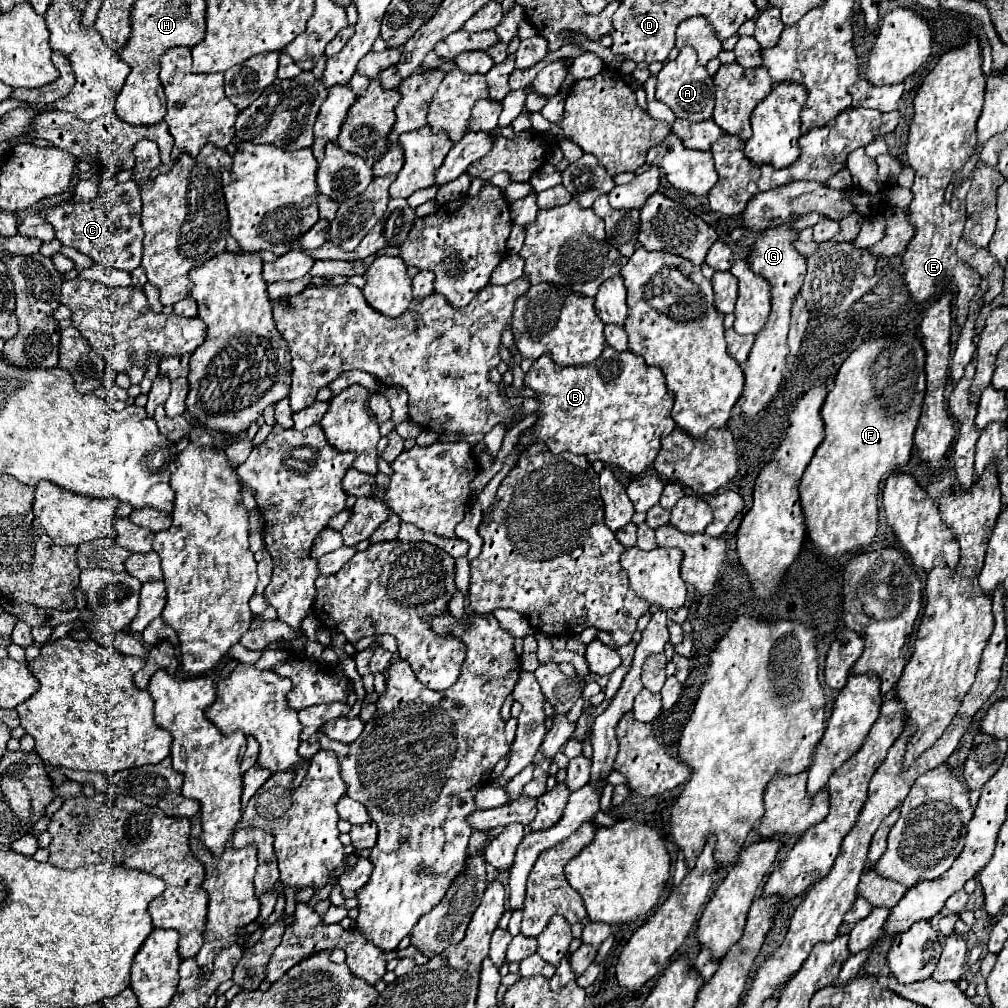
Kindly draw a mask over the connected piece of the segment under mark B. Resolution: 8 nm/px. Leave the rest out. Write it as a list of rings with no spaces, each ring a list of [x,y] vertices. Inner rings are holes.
[[[607,346],[601,356],[589,364],[589,366],[567,366],[567,368],[559,368],[553,360],[551,360],[551,354],[543,354],[541,358],[537,358],[531,366],[531,370],[525,374],[525,386],[535,390],[535,400],[539,402],[539,408],[537,408],[537,420],[535,424],[531,426],[531,444],[535,442],[543,442],[551,454],[559,454],[559,452],[571,452],[571,454],[583,454],[587,458],[587,462],[595,462],[595,460],[601,460],[605,464],[613,464],[613,466],[619,466],[631,474],[641,474],[647,466],[653,464],[653,460],[657,458],[659,454],[659,448],[661,448],[661,438],[665,438],[667,434],[671,434],[675,430],[675,422],[671,418],[671,408],[673,408],[673,396],[665,390],[665,380],[663,380],[663,372],[655,366],[647,366],[643,358],[635,356],[633,352],[617,352],[615,348]]]

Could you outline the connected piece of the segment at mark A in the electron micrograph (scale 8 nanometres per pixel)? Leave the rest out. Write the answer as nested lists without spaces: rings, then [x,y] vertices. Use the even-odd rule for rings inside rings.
[[[681,48],[675,60],[665,62],[661,72],[657,74],[657,100],[667,104],[677,118],[683,118],[689,122],[701,122],[713,116],[715,84],[707,74],[705,66],[697,64],[697,56],[693,48]]]

